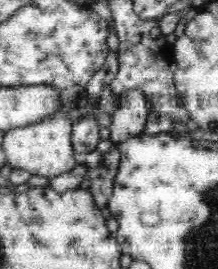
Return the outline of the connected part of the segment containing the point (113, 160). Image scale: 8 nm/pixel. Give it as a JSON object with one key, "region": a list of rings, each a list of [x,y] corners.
{"region":[[[115,146],[103,155],[104,161],[96,168],[89,168],[79,186],[93,193],[95,205],[99,207],[99,210],[106,206],[111,196],[115,174],[121,162],[119,149]]]}

